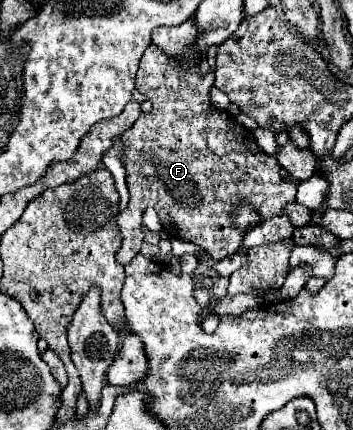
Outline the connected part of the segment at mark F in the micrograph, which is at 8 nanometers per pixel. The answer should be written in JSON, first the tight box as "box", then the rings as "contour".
{"box":[118,44,310,266],"contour":[[[154,44],[146,48],[140,60],[136,88],[154,108],[150,114],[140,114],[134,126],[122,134],[122,162],[130,190],[130,202],[118,214],[122,232],[118,262],[122,266],[140,250],[142,214],[148,206],[158,212],[164,230],[172,238],[202,246],[214,260],[222,260],[242,248],[246,234],[238,234],[230,226],[230,210],[242,198],[250,198],[262,210],[262,220],[288,214],[292,226],[310,222],[310,210],[296,202],[298,184],[280,176],[278,162],[258,148],[250,130],[240,126],[232,114],[212,106],[208,98],[212,80],[212,72],[204,78],[198,70],[194,74],[178,74],[174,62]]]}

